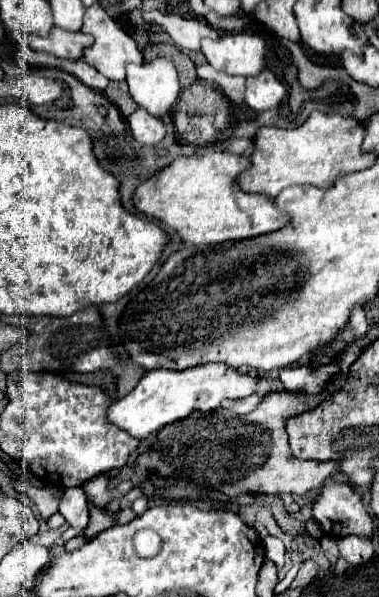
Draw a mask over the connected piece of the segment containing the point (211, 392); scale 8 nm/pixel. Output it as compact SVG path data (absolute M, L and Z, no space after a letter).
M209 362L187 370L157 370L157 372L147 372L131 394L119 398L109 408L109 420L119 428L125 428L131 436L145 440L151 432L167 424L173 424L177 420L183 420L195 410L213 412L227 398L229 400L247 398L255 392L257 392L257 378L241 374L235 368L221 362Z

